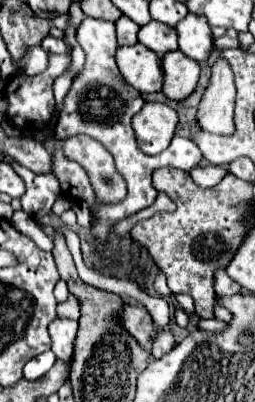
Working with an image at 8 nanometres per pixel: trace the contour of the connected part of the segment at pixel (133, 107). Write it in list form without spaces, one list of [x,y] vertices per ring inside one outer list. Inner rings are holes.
[[[85,18],[81,22],[81,28],[77,30],[77,42],[83,48],[87,60],[83,70],[73,78],[73,84],[63,100],[63,110],[55,128],[55,138],[61,140],[65,136],[75,136],[75,134],[87,134],[95,140],[99,140],[107,152],[111,152],[111,156],[115,158],[115,166],[117,170],[123,174],[125,182],[127,182],[127,196],[123,202],[113,204],[113,206],[97,206],[95,204],[95,194],[93,188],[89,184],[89,178],[85,174],[85,170],[77,164],[71,162],[63,156],[59,144],[55,146],[55,166],[53,166],[53,174],[59,178],[61,182],[61,190],[65,198],[77,198],[77,200],[85,200],[93,212],[93,236],[99,244],[107,242],[107,234],[109,234],[109,226],[117,220],[129,218],[131,214],[151,206],[155,202],[155,188],[151,182],[151,174],[157,168],[179,168],[179,170],[191,170],[195,164],[199,164],[203,160],[201,150],[197,148],[197,144],[193,144],[187,138],[181,136],[173,136],[170,145],[157,156],[149,156],[143,154],[137,144],[135,144],[135,132],[131,128],[131,118],[141,110],[141,106],[145,104],[141,94],[125,82],[125,78],[121,76],[117,64],[115,64],[115,50],[117,50],[117,40],[115,40],[115,24],[107,22],[107,20],[97,20],[97,18]]]

